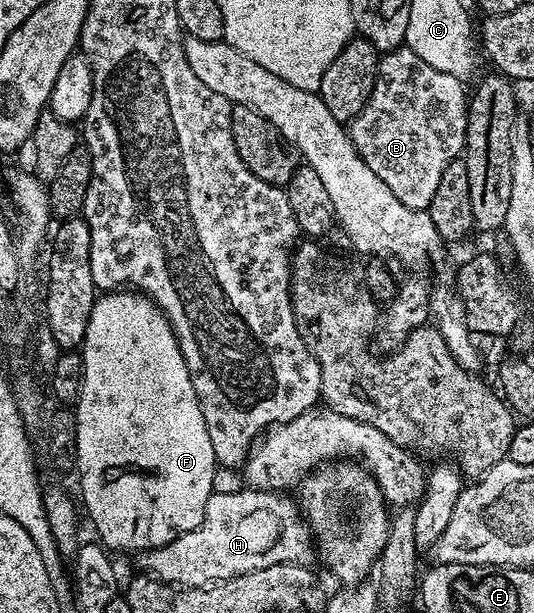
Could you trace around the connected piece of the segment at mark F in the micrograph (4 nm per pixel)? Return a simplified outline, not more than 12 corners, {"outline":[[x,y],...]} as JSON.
{"outline":[[96,299],[74,405],[107,550],[201,526],[213,457],[171,321]]}

